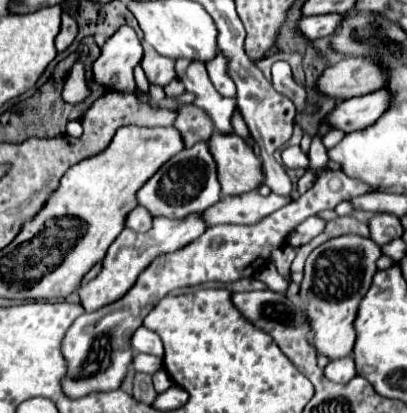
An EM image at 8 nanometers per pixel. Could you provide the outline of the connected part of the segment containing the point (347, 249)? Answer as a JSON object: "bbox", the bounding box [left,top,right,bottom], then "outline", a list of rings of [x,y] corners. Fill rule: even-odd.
{"bbox":[300,234,380,360],"outline":[[[356,234],[338,236],[322,246],[314,248],[304,266],[304,280],[300,284],[300,300],[304,304],[304,314],[312,328],[312,344],[318,354],[324,354],[328,360],[338,360],[350,356],[356,332],[354,332],[354,314],[358,302],[370,288],[372,276],[376,272],[376,260],[380,256],[380,246],[370,238]]]}

